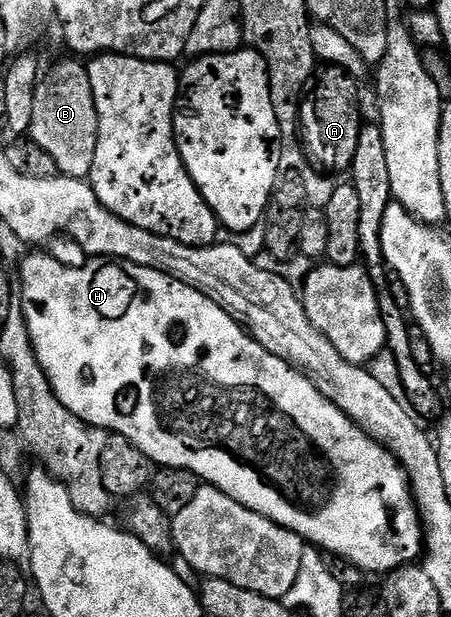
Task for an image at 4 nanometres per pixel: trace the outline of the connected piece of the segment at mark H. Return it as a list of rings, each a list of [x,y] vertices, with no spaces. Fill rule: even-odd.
[[[43,249],[32,251],[35,252],[32,255],[31,252],[24,254],[21,260],[23,312],[37,361],[49,377],[51,391],[59,398],[61,405],[65,405],[65,409],[102,431],[123,435],[159,467],[176,467],[193,472],[204,484],[224,491],[233,497],[233,501],[245,505],[245,509],[253,509],[253,513],[269,517],[277,525],[300,535],[312,548],[328,555],[337,555],[366,573],[390,573],[399,567],[414,564],[424,554],[425,532],[419,509],[415,506],[415,497],[411,494],[411,482],[407,480],[403,466],[377,441],[370,439],[350,417],[341,413],[333,401],[326,399],[302,371],[295,370],[281,357],[269,353],[236,323],[233,316],[209,301],[209,297],[152,267],[95,257],[90,260],[91,271],[78,271],[46,255]]]

